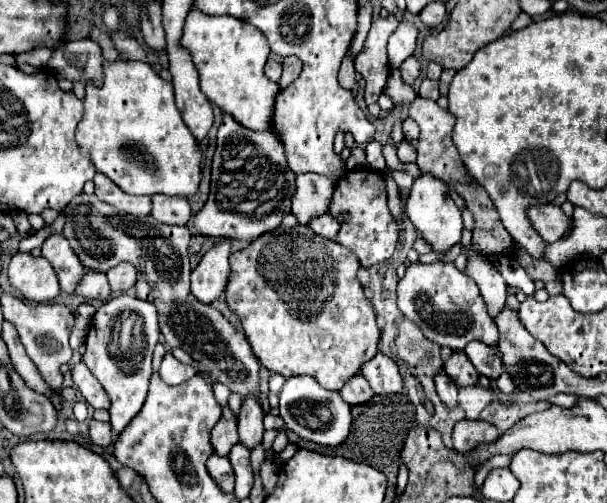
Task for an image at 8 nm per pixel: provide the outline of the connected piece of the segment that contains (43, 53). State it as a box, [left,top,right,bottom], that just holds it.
[16,48,52,68]

